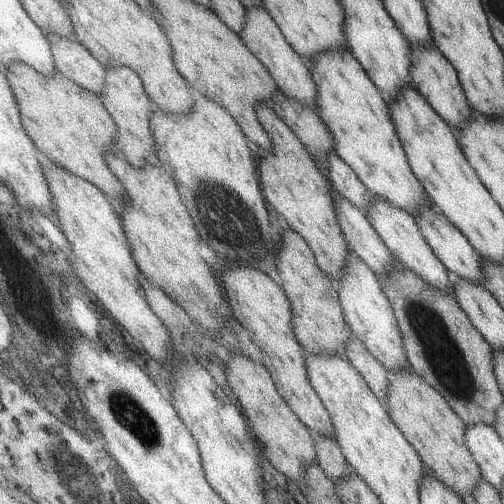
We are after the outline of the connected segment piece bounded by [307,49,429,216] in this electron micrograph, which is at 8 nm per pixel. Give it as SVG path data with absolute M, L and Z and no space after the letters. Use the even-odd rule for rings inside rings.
M334 50L334 52L324 52L314 56L308 61L308 68L314 84L316 84L316 110L317 116L326 128L332 132L334 138L334 151L358 176L360 182L364 184L368 193L373 197L382 198L390 202L396 208L402 208L402 212L408 212L414 216L420 212L424 204L429 203L428 194L424 191L422 184L412 172L406 153L402 148L402 143L396 134L394 122L390 118L390 108L382 97L380 90L372 84L358 60L347 50Z

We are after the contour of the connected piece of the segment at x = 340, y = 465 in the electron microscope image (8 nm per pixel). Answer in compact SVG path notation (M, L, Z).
M314 435L314 448L316 448L316 463L319 468L335 483L342 478L348 478L348 464L344 459L339 445L326 436Z

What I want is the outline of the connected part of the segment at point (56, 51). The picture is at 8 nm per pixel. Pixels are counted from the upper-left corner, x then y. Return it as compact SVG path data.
M44 34L51 48L55 70L99 96L104 84L105 66L74 38Z

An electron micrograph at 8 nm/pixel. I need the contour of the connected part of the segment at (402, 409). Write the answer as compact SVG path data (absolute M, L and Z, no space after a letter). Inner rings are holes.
M402 368L392 376L386 388L387 412L420 456L425 472L454 490L462 500L466 494L474 496L476 484L482 482L482 472L464 444L464 422L454 414L448 402L410 368Z

